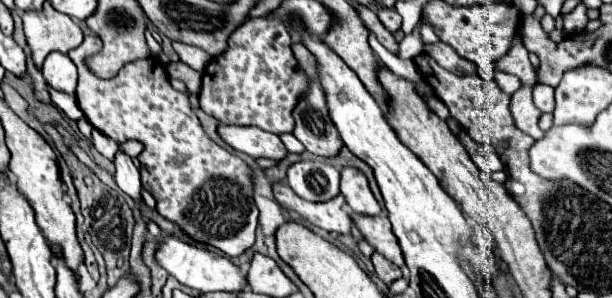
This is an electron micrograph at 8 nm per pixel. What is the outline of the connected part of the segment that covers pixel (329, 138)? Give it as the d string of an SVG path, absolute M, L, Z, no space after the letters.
M301 41L293 43L291 49L293 49L293 55L295 55L295 59L297 59L297 67L303 69L303 71L307 73L307 77L309 77L309 87L307 87L307 91L303 93L303 97L299 99L299 103L297 103L295 109L293 109L293 117L295 117L293 135L305 145L307 151L311 151L311 153L315 153L315 155L325 155L325 157L337 155L339 149L343 147L343 141L341 141L341 137L339 137L339 131L337 131L335 123L333 123L331 117L329 117L327 97L325 97L325 91L323 91L323 87L321 87L321 83L319 83L319 65L317 65L317 59L315 59L315 55L313 55Z

